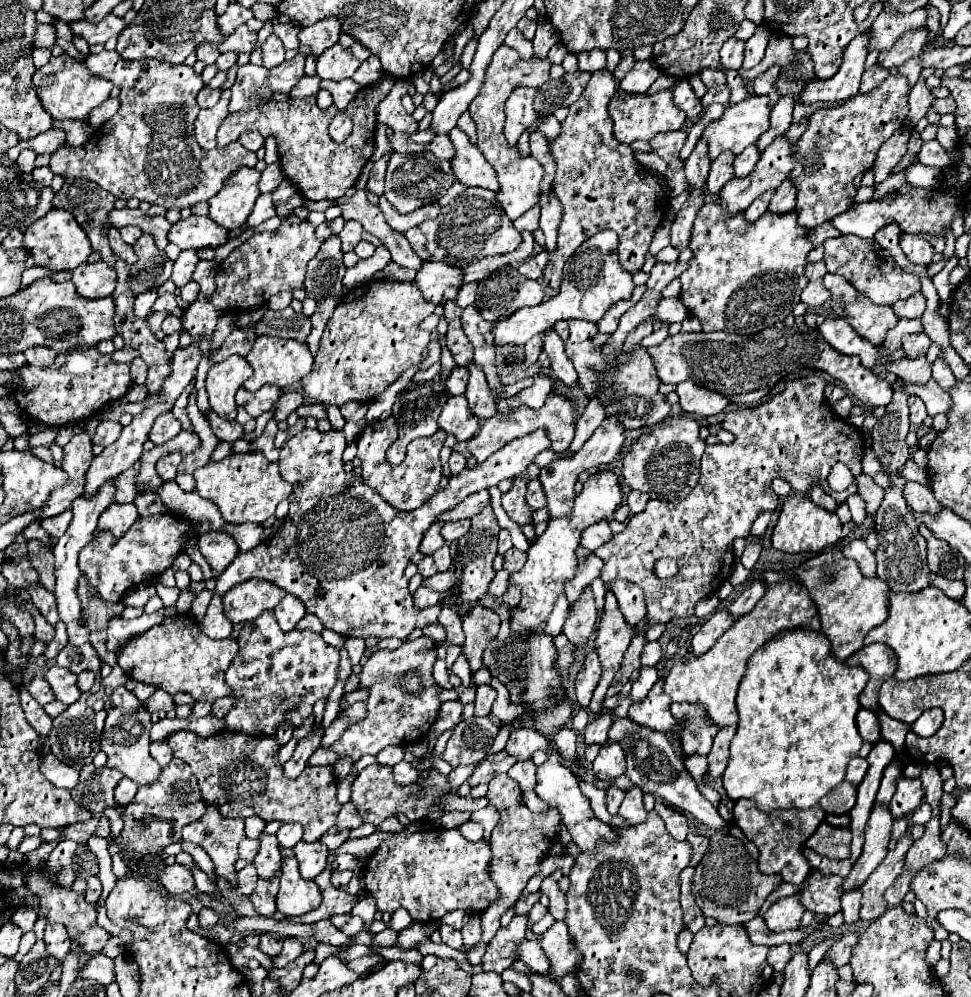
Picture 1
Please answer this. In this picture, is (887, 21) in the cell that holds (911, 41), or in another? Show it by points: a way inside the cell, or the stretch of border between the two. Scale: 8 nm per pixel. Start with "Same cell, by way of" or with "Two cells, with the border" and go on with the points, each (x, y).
Two cells, with the border (880, 51), (886, 51), (894, 46), (895, 41), (898, 41), (899, 37), (903, 36), (903, 33), (911, 31), (911, 29), (926, 27)

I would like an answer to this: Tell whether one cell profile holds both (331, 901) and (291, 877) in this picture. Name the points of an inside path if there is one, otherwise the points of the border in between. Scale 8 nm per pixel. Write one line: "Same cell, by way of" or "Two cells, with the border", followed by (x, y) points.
Two cells, with the border (289, 917), (303, 916), (320, 907), (322, 893), (314, 881)

